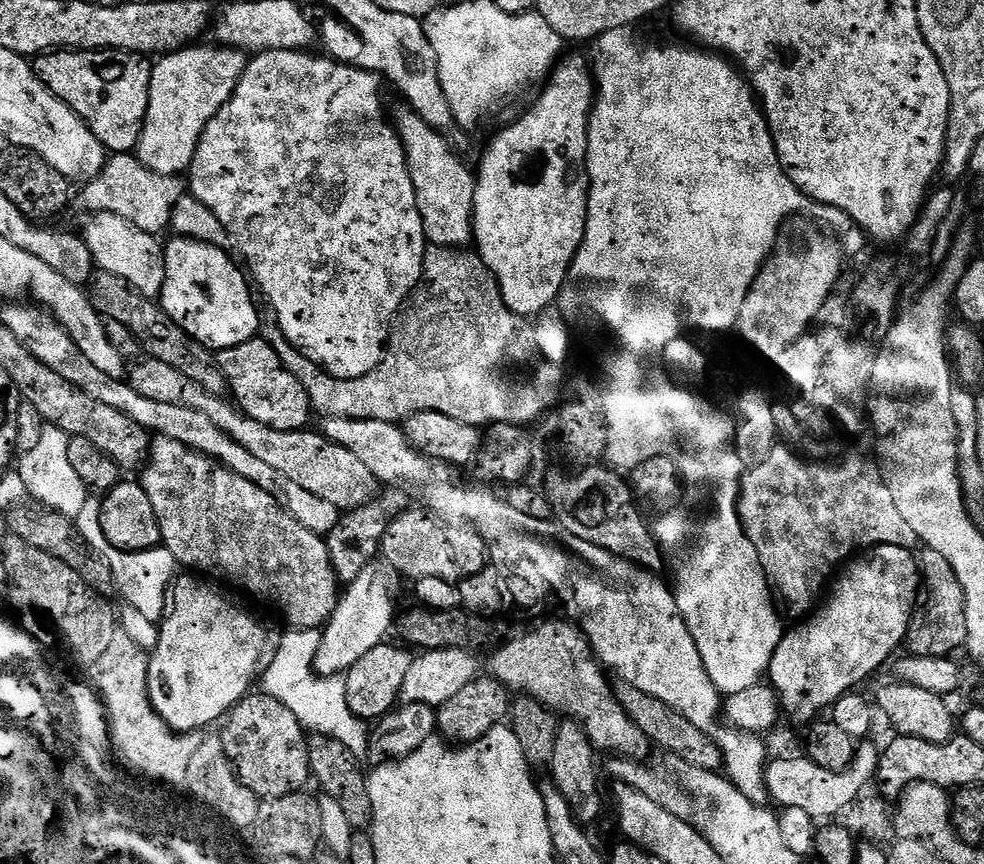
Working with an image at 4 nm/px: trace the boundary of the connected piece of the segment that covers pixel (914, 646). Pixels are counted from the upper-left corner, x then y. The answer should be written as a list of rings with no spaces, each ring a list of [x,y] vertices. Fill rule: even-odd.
[[[925,547],[923,551],[918,556],[922,573],[922,599],[912,613],[906,648],[911,655],[922,658],[951,657],[952,652],[963,649],[968,642],[966,594],[962,590],[962,582],[958,582],[958,574],[954,574],[954,566],[950,566],[950,562],[946,562],[938,550]]]

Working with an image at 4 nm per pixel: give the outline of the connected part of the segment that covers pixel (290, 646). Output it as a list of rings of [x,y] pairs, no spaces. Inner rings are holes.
[[[288,630],[284,637],[279,637],[274,662],[264,671],[262,677],[263,691],[269,696],[278,698],[304,725],[309,733],[319,736],[333,736],[338,742],[342,742],[351,752],[363,753],[370,744],[370,728],[360,717],[355,716],[348,705],[348,695],[346,694],[346,682],[344,676],[337,674],[334,676],[321,676],[317,673],[314,665],[316,663],[316,651],[320,645],[321,633],[316,630]]]

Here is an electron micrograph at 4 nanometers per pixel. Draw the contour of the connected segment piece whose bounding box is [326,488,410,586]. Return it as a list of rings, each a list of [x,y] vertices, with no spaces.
[[[388,488],[374,496],[370,503],[345,511],[334,530],[328,533],[326,543],[337,579],[343,585],[350,585],[362,574],[362,570],[373,563],[380,552],[380,543],[390,524],[409,509],[409,493],[402,488]]]

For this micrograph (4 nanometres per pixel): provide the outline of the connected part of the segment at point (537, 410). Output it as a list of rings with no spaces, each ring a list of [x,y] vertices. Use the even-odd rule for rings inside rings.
[[[432,246],[425,251],[420,283],[408,297],[391,329],[384,349],[384,361],[362,378],[339,380],[331,376],[284,339],[275,319],[265,319],[259,335],[282,358],[298,382],[302,382],[312,400],[313,409],[317,413],[320,411],[324,418],[337,416],[396,424],[419,412],[437,412],[446,414],[446,418],[458,418],[458,422],[477,426],[496,423],[528,426],[531,420],[532,423],[539,421],[545,412],[557,407],[566,381],[565,369],[540,353],[538,338],[534,338],[533,321],[506,306],[494,274],[482,257],[467,247]]]

